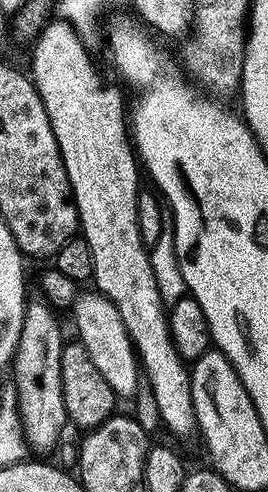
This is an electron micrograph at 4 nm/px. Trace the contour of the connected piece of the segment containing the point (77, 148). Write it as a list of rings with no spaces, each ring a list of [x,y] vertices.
[[[50,20],[37,34],[31,46],[33,46],[31,80],[37,89],[37,94],[43,99],[47,119],[51,123],[53,134],[59,143],[69,188],[73,191],[73,202],[77,204],[80,232],[91,247],[92,280],[97,281],[95,289],[119,309],[123,323],[126,324],[129,337],[136,349],[147,388],[154,393],[155,412],[157,411],[161,416],[162,423],[175,436],[185,437],[189,432],[197,429],[191,387],[189,386],[190,370],[187,368],[186,361],[179,355],[169,334],[167,305],[161,300],[159,289],[156,286],[155,273],[152,271],[152,263],[149,261],[150,250],[140,237],[136,213],[139,192],[139,185],[137,185],[139,158],[131,144],[131,133],[127,128],[127,101],[125,105],[120,91],[115,86],[105,85],[104,79],[97,74],[97,69],[93,66],[92,59],[89,58],[90,50],[80,41],[79,35],[68,21]]]

